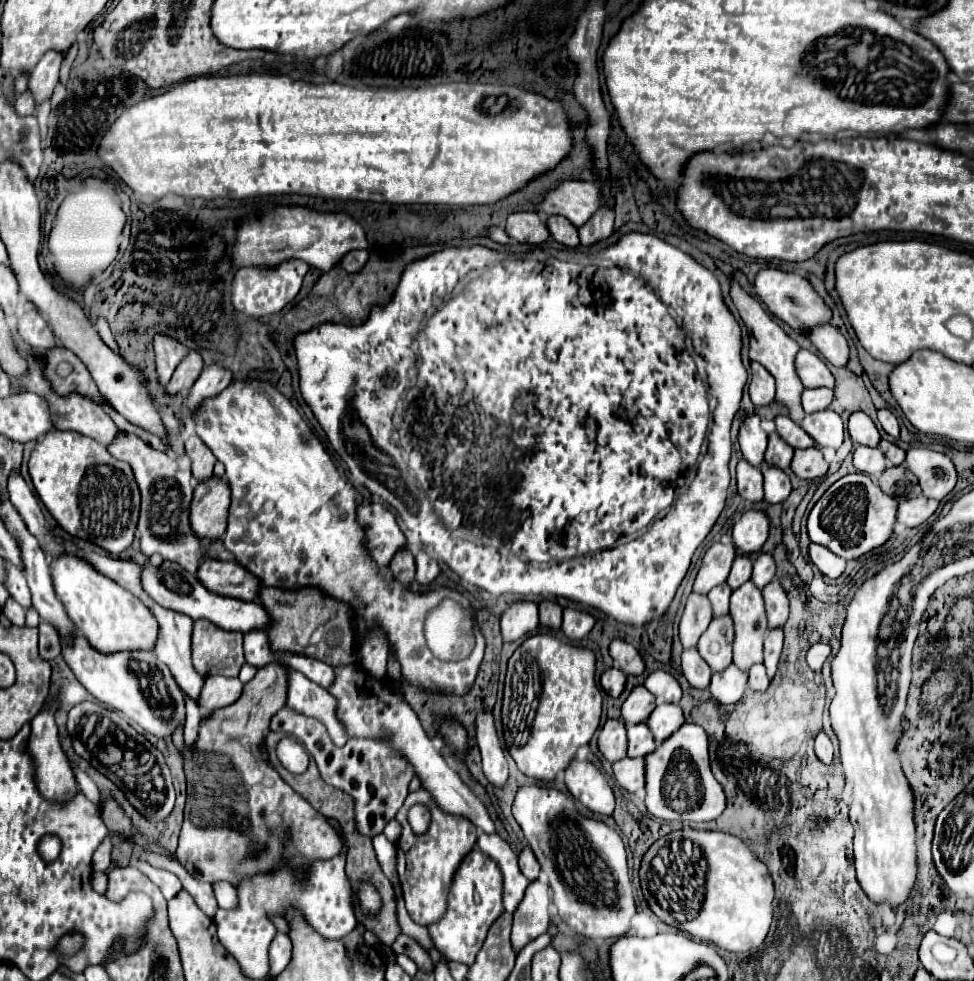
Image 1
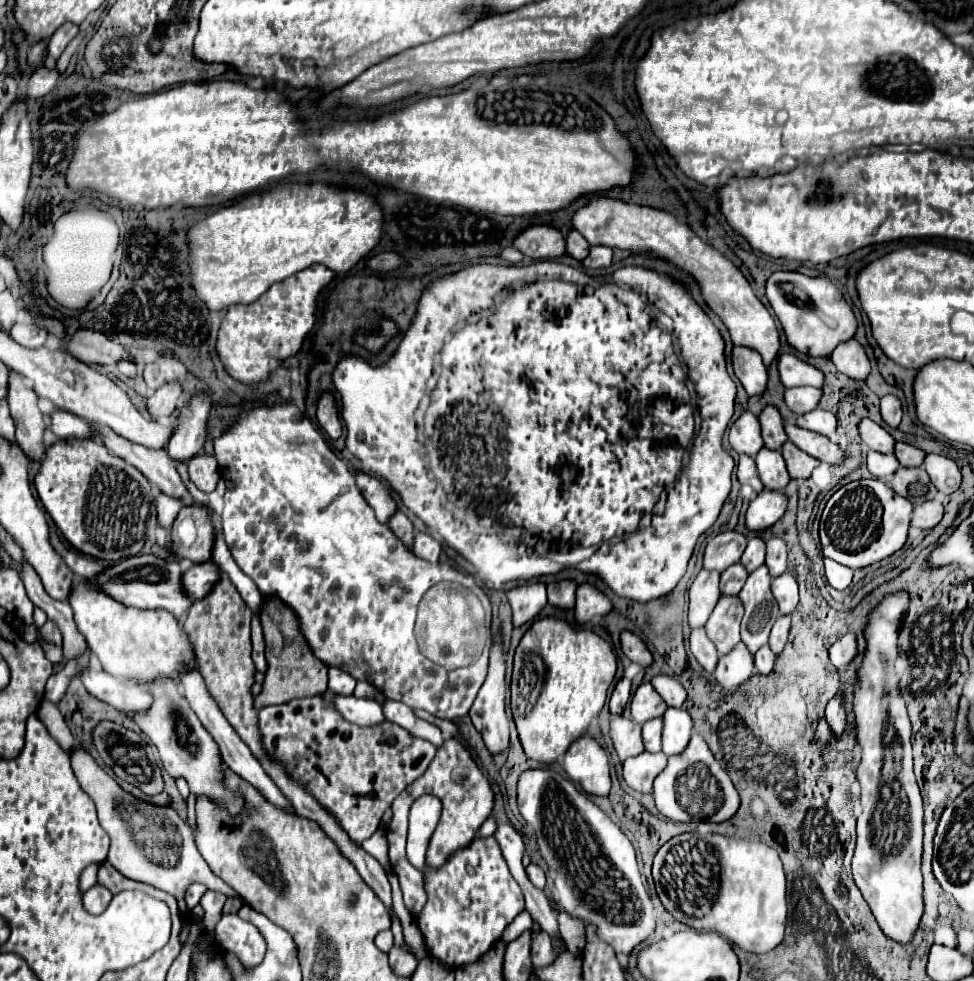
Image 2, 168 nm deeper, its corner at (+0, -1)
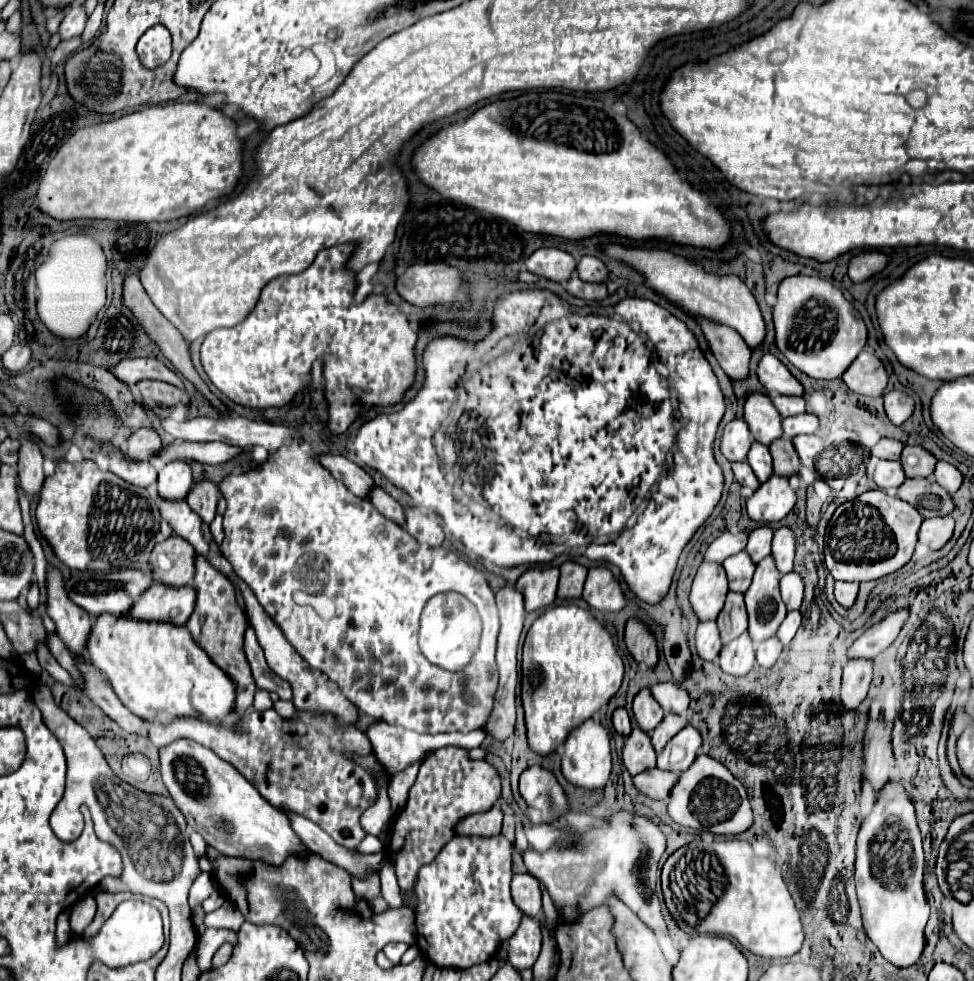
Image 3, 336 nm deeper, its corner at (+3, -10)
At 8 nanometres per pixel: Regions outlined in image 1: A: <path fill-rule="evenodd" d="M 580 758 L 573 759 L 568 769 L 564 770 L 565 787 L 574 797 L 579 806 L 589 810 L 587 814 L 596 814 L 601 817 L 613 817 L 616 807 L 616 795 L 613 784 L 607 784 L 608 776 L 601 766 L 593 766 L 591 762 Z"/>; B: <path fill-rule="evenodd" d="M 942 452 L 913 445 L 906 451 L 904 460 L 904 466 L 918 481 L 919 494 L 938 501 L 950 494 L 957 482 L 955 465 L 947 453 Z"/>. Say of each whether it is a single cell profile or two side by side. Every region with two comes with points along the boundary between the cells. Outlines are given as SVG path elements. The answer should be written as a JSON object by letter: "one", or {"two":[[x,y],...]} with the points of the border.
{"A":"one","B":"one"}

